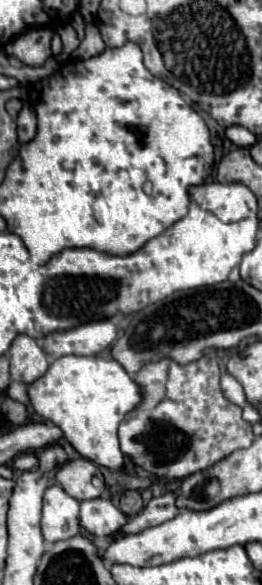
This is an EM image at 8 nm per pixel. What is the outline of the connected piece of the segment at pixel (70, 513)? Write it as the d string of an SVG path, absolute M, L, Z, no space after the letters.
M50 486L44 492L44 508L42 508L42 534L48 542L66 540L78 534L80 526L76 526L78 500L68 496L62 486Z

